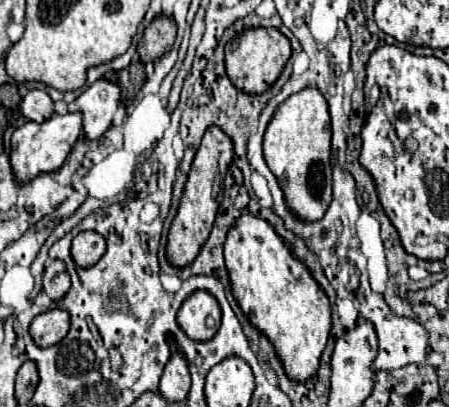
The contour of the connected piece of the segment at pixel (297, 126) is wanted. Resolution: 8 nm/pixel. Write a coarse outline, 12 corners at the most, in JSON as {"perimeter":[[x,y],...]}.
{"perimeter":[[288,97],[264,133],[264,157],[306,221],[332,201],[328,103]]}

